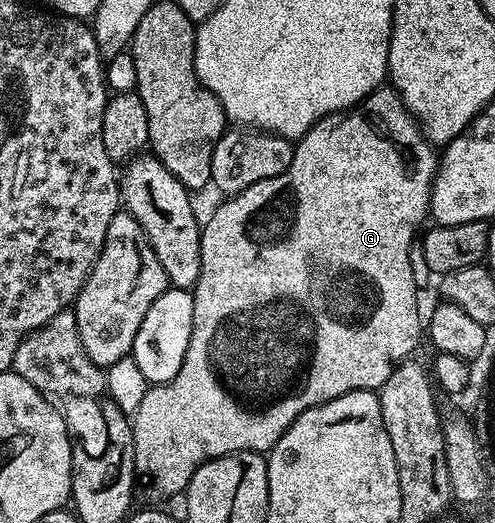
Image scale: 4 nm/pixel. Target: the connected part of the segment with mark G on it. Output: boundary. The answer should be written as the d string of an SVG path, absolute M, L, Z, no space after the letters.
M380 87L380 88L377 88L377 89L374 89L374 90L373 90L373 91L372 91L372 92L371 92L371 93L370 93L370 94L369 94L369 96L367 96L367 98L365 98L365 100L364 100L364 101L361 101L361 102L359 102L359 104L358 104L358 106L357 106L357 107L356 107L356 108L353 108L353 109L344 109L344 110L343 110L343 112L342 112L342 113L331 113L331 114L330 114L330 115L328 115L328 117L323 117L323 118L322 118L322 119L320 119L320 120L319 120L319 121L318 121L318 122L317 122L317 124L316 124L316 125L315 125L315 126L314 126L314 127L313 127L313 128L311 128L311 130L309 130L309 132L308 132L308 133L307 133L307 134L305 134L305 136L303 136L303 137L301 137L301 138L298 138L298 140L296 140L296 141L295 141L295 142L294 142L294 147L295 147L295 154L294 154L294 155L293 155L293 163L289 163L289 167L288 167L288 168L287 168L287 169L286 169L286 170L285 170L285 171L281 171L281 172L280 172L280 173L279 173L279 174L277 174L277 175L276 175L276 176L275 176L275 177L270 177L270 178L269 178L269 179L261 179L261 180L260 180L260 181L258 181L258 182L257 182L257 183L253 183L253 187L245 187L245 191L241 191L241 192L240 192L240 193L237 193L237 194L234 194L234 195L231 195L231 196L228 196L228 197L227 197L227 198L226 198L226 199L223 199L223 202L221 202L221 203L220 203L220 205L219 205L219 206L217 206L217 207L216 207L216 209L215 209L215 210L213 210L213 211L212 211L212 213L211 213L211 218L209 218L209 219L208 219L208 221L206 221L206 220L204 220L204 221L203 221L203 222L202 222L202 225L201 225L201 232L200 232L200 235L199 235L199 242L200 242L200 243L201 243L201 271L200 271L200 272L199 272L199 278L198 278L198 279L197 279L197 280L196 280L196 281L195 281L195 287L194 287L194 290L193 290L193 292L192 292L192 293L191 293L191 298L192 298L192 299L193 299L193 331L192 331L192 332L191 332L191 334L190 334L190 335L189 335L189 351L185 351L185 359L184 359L184 360L183 360L183 362L182 362L182 363L181 363L181 371L177 371L177 375L173 375L173 379L169 379L169 380L168 380L168 381L166 381L166 382L165 382L165 383L161 383L161 384L160 384L160 385L151 385L151 386L150 386L150 388L148 388L148 391L147 391L147 394L146 394L146 395L145 395L145 399L141 399L141 407L137 407L137 411L136 411L136 412L135 412L135 413L134 413L134 414L133 414L133 416L132 416L132 417L131 417L131 418L130 418L130 422L131 422L131 430L132 430L132 431L133 431L133 443L134 443L134 444L135 444L135 475L136 475L136 478L137 478L137 485L138 485L138 488L139 488L139 489L140 489L140 490L141 490L141 493L142 493L142 489L143 489L143 493L144 493L144 495L145 495L145 496L147 496L147 497L148 497L148 499L149 499L149 500L151 500L151 501L148 501L148 502L151 502L151 503L163 503L163 502L159 502L159 501L163 501L163 500L165 500L165 499L166 499L166 497L175 497L175 496L177 496L177 495L178 495L178 493L179 493L179 496L180 496L180 494L182 494L182 493L183 493L183 492L184 492L184 490L186 490L186 487L187 487L187 484L188 484L188 483L189 483L189 479L193 479L193 475L194 475L194 474L195 474L195 472L196 472L196 471L197 471L197 467L201 467L201 466L202 466L202 465L203 465L203 463L204 463L204 461L211 461L211 460L212 460L212 459L213 459L213 458L215 458L215 457L224 457L224 456L225 456L225 455L229 455L229 454L230 454L230 453L242 453L242 452L244 452L244 453L262 453L262 454L266 454L266 453L267 453L267 452L268 452L268 451L270 451L270 449L271 449L271 448L273 448L273 446L275 446L275 444L276 444L276 443L277 443L277 439L281 439L281 435L285 435L285 431L286 431L286 430L287 430L287 429L288 429L288 427L290 427L290 425L292 425L292 424L293 424L293 422L294 422L294 421L296 421L296 419L298 419L298 417L300 417L300 415L302 415L302 413L304 413L304 412L305 412L305 411L309 411L309 410L310 410L310 409L312 409L312 408L313 408L313 407L317 407L317 406L318 406L318 405L320 405L320 404L321 404L321 403L325 403L325 402L326 402L326 401L328 401L328 400L329 400L329 399L337 399L337 398L338 398L338 397L340 397L340 396L341 396L341 395L345 395L345 394L346 394L346 393L348 393L348 392L349 392L349 391L357 391L357 390L358 390L358 389L369 389L369 390L372 390L372 391L378 391L378 390L380 390L380 389L382 389L382 388L383 388L383 385L384 385L384 383L385 383L385 382L387 382L387 380L388 380L388 379L389 379L389 375L393 375L393 371L394 371L394 370L395 370L395 367L396 367L396 365L400 365L400 364L401 364L401 362L402 362L402 361L405 361L405 360L408 360L408 358L410 358L410 357L411 357L411 356L412 356L412 354L414 354L414 353L411 353L411 352L413 352L413 351L414 351L414 349L415 349L415 348L417 348L417 347L418 347L418 345L419 345L419 336L420 336L420 337L421 337L421 338L422 338L422 337L423 337L423 336L424 336L424 333L425 333L425 325L424 325L424 322L423 322L423 321L422 321L422 320L421 320L421 317L420 317L420 321L419 321L419 289L420 289L420 286L419 286L419 285L418 285L418 284L417 284L417 282L416 282L416 279L415 279L415 276L414 276L414 275L413 275L413 267L412 267L412 266L411 266L411 264L410 264L410 263L409 263L409 251L410 251L410 250L411 250L411 245L412 245L412 244L413 244L413 243L414 243L414 242L415 242L415 240L417 240L417 233L415 233L415 228L417 228L417 227L418 227L418 225L419 225L419 224L421 224L421 223L422 223L422 221L423 221L423 220L425 220L425 219L426 219L426 220L428 220L428 217L429 217L429 210L430 210L430 207L431 207L431 183L432 183L432 181L434 181L434 179L435 179L435 171L436 171L436 168L437 168L437 153L434 153L434 151L435 151L435 152L436 152L436 150L435 150L435 149L434 149L434 148L433 148L433 145L432 145L432 142L430 142L430 141L428 141L428 140L427 140L427 138L426 138L426 137L424 137L424 136L423 136L423 130L422 130L422 129L420 129L420 128L419 128L419 126L418 126L418 124L417 124L417 122L416 122L416 120L415 120L415 118L414 118L414 117L412 117L412 116L411 116L411 114L410 114L410 113L408 113L408 112L407 112L407 110L406 110L406 109L404 109L404 108L403 108L403 100L402 100L402 99L401 99L401 98L400 98L400 97L399 97L399 95L398 95L398 93L396 93L396 92L395 92L395 90L394 90L394 88L391 88L391 87Z

